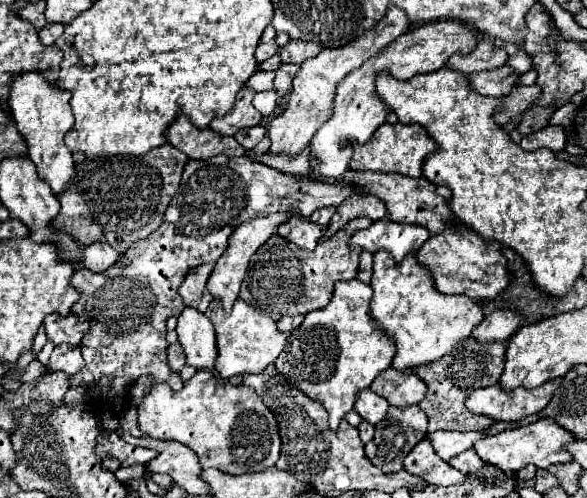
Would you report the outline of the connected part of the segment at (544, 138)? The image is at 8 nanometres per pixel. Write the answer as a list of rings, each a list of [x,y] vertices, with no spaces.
[[[546,126],[540,132],[534,132],[530,136],[524,136],[520,142],[522,148],[526,150],[538,150],[538,148],[548,148],[552,152],[564,150],[566,146],[566,134],[562,126]]]

